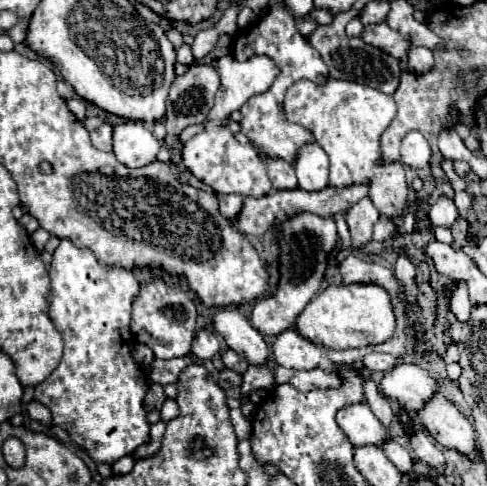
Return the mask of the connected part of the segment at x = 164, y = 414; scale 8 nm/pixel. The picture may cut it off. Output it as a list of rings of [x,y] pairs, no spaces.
[[[175,399],[165,400],[163,408],[161,408],[160,411],[161,420],[163,420],[163,422],[169,422],[169,420],[173,420],[177,414],[179,414],[179,408],[177,408]]]

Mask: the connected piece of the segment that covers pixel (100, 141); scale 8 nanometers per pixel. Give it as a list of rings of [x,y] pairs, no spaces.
[[[105,124],[97,130],[93,130],[91,132],[91,142],[93,142],[95,148],[99,148],[103,152],[111,152],[113,150],[113,146],[111,146],[111,126]]]

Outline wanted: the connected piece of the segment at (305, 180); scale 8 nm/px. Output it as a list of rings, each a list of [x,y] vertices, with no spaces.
[[[317,142],[301,146],[293,166],[301,190],[323,190],[329,184],[329,160]]]

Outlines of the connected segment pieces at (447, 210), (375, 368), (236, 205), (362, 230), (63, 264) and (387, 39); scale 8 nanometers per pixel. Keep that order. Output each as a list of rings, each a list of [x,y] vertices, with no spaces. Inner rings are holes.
[[[441,198],[439,204],[431,206],[431,210],[429,210],[427,216],[429,216],[429,220],[433,222],[433,226],[445,226],[445,228],[451,228],[453,222],[455,222],[455,218],[457,218],[459,214],[457,214],[457,208],[455,208],[455,204],[453,204],[451,200]]]
[[[377,352],[367,354],[367,356],[363,358],[363,366],[369,368],[371,372],[385,372],[385,370],[393,368],[395,362],[397,362],[397,360],[395,360],[391,354],[377,354]]]
[[[217,194],[217,200],[219,200],[221,214],[223,214],[229,222],[235,222],[237,216],[241,214],[245,196],[241,196],[241,194]]]
[[[367,196],[349,208],[345,218],[355,248],[361,248],[373,240],[373,226],[379,220],[379,210],[373,206],[373,202]]]
[[[63,238],[49,266],[51,288],[47,296],[47,316],[63,338],[63,358],[53,374],[35,386],[35,400],[49,406],[53,422],[67,430],[75,442],[87,450],[93,462],[115,464],[119,458],[133,454],[137,446],[149,440],[149,422],[145,418],[143,400],[149,388],[149,378],[131,358],[133,334],[129,330],[131,302],[139,290],[131,270],[119,266],[101,266],[89,248],[79,248]]]
[[[375,24],[375,26],[365,26],[365,32],[361,36],[367,44],[387,52],[389,56],[397,58],[397,60],[407,60],[409,48],[411,44],[401,38],[401,34],[397,34],[397,30],[389,28],[387,24]]]

